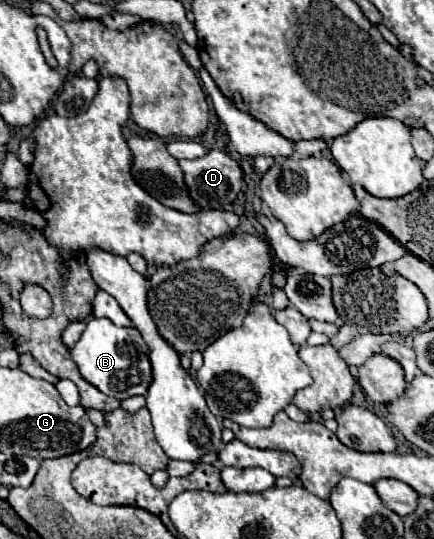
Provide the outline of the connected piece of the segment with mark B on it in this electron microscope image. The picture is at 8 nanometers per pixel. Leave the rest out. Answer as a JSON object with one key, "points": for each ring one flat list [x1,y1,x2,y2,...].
{"points":[[90,318,84,334,72,348,72,360,82,378,94,384,100,392,118,400,126,400,136,394,144,396,148,392,148,386,152,384,152,364,148,354,148,344,134,326,120,328,108,318]]}

